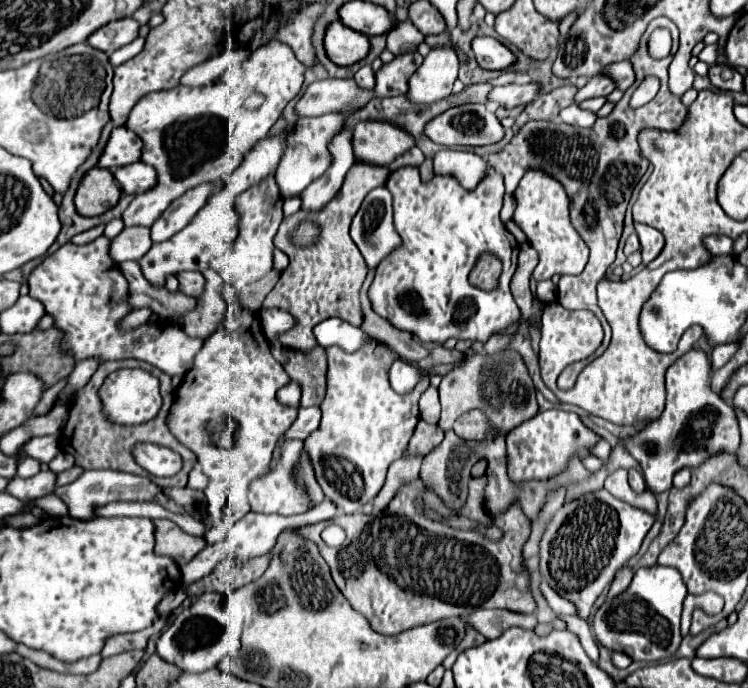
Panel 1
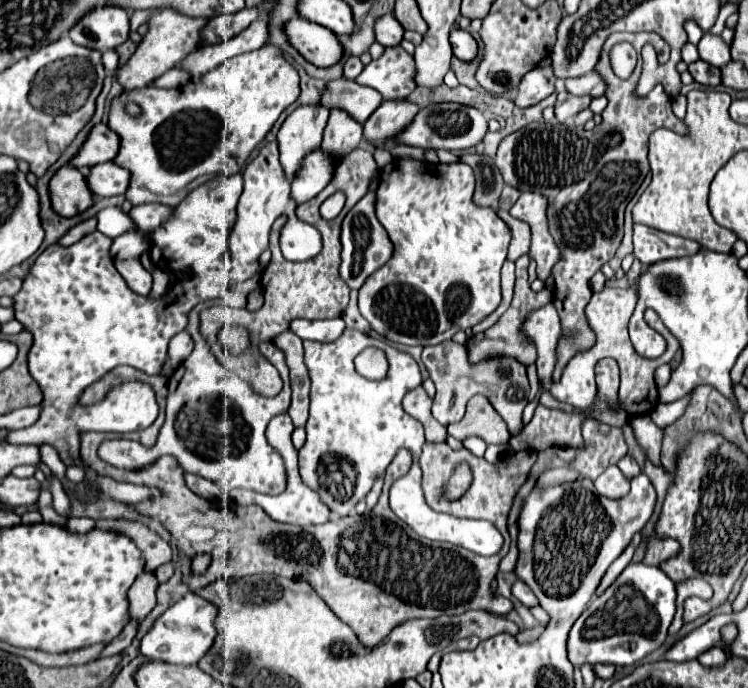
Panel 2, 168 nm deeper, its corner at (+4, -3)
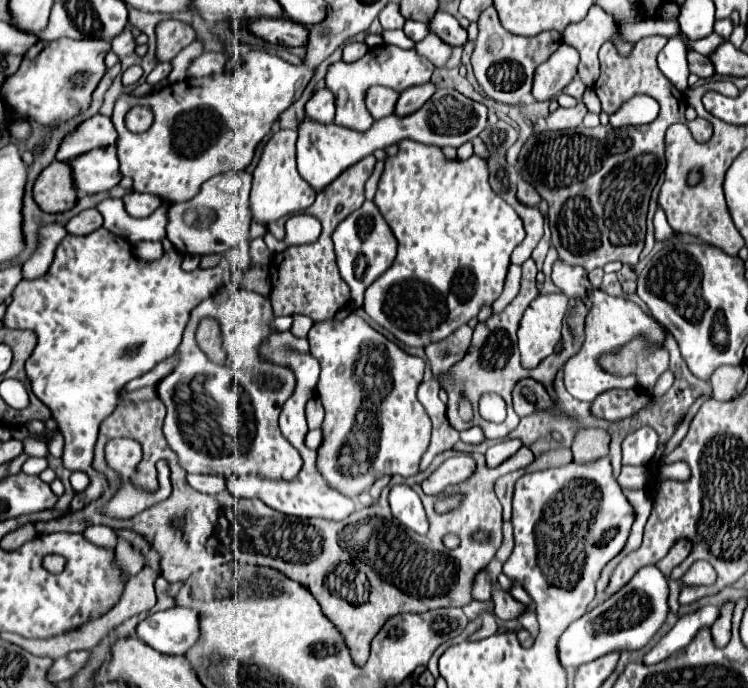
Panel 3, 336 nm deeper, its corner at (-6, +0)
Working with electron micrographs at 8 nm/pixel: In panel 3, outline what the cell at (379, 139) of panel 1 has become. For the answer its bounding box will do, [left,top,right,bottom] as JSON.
[395,82,435,116]

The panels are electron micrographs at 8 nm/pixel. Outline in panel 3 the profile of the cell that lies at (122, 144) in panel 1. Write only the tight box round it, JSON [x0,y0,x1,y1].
[57,116,117,162]

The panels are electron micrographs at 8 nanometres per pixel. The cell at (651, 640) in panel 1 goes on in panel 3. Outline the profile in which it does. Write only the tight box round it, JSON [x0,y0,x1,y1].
[559,566,669,668]

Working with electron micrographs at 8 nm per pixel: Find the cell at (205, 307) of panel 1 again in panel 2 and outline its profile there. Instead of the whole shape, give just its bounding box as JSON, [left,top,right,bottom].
[161,331,193,377]

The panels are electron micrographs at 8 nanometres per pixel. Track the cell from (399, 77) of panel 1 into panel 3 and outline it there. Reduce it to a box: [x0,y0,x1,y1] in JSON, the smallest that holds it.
[325,44,435,132]

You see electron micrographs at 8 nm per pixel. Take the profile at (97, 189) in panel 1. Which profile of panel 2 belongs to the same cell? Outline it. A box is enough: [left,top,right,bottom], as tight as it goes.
[49,167,91,217]

